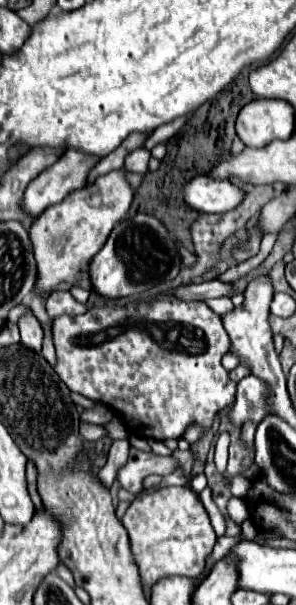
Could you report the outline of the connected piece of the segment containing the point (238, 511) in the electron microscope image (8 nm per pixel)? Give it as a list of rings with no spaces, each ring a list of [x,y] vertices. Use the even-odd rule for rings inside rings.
[[[231,498],[229,504],[227,504],[227,510],[229,510],[229,516],[231,516],[238,525],[241,525],[243,520],[249,518],[249,506],[247,506],[247,502],[241,500],[241,498]]]

